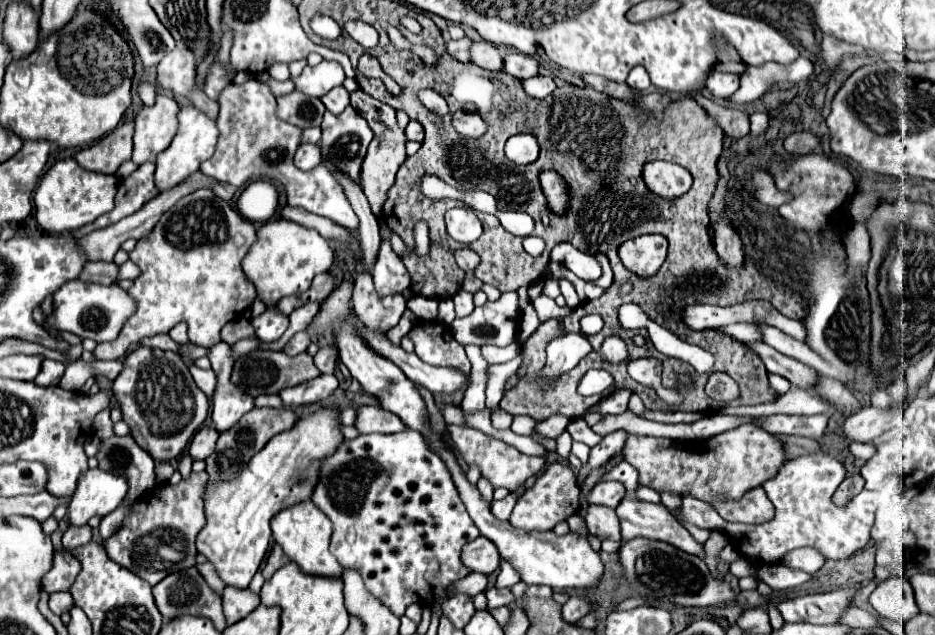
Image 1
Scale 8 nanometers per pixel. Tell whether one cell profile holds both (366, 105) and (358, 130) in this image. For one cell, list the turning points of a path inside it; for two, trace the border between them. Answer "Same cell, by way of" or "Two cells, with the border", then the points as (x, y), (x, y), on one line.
Two cells, with the border (350, 105), (356, 108), (357, 112), (367, 121), (369, 128), (371, 128), (374, 134), (361, 168), (361, 184)

